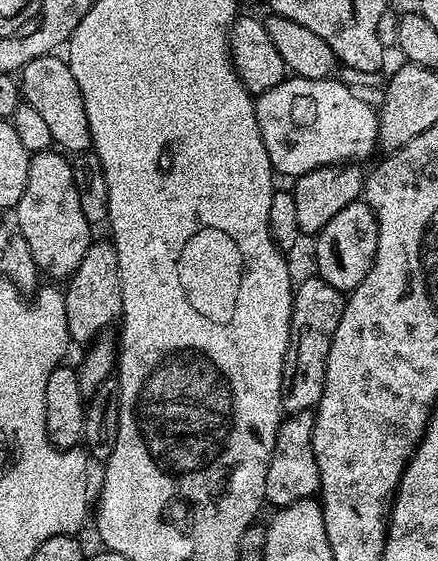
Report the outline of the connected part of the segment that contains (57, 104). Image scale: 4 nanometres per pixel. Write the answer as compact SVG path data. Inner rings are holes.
M55 53L28 61L28 65L24 65L20 72L20 95L25 103L36 109L36 113L40 113L40 118L52 132L55 145L66 153L81 153L92 147L88 113L84 113L84 97L80 93L80 85L76 85L76 77L72 77L70 64L60 56Z

